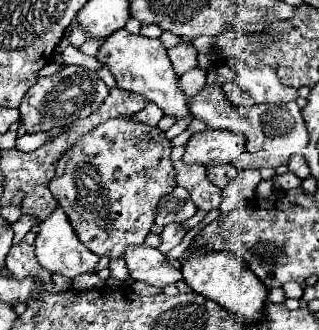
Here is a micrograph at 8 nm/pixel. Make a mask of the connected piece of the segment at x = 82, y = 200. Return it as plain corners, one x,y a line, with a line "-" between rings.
129,117
109,119
103,125
87,133
77,145
67,149
67,153
57,163
57,173
49,183
49,189
57,203
67,213
79,241
97,255
123,257
123,249
133,243
143,243
145,235
151,231
157,215
157,205
161,197
175,189
175,169
169,159
171,141
159,127
133,121

